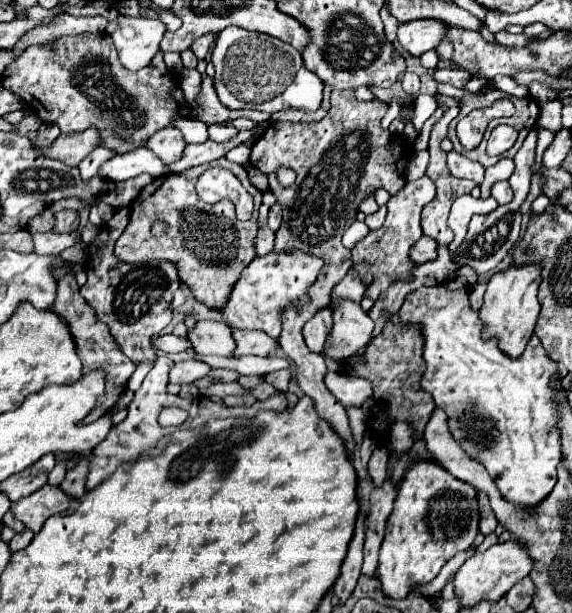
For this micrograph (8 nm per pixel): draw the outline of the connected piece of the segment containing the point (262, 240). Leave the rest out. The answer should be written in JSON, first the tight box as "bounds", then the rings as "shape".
{"bounds":[255,204,275,256],"shape":[[[261,204],[259,208],[258,214],[258,234],[255,240],[255,252],[261,256],[261,254],[267,254],[269,250],[273,250],[273,240],[275,240],[275,236],[273,236],[273,232],[269,230],[269,226],[267,226],[267,205]]]}

